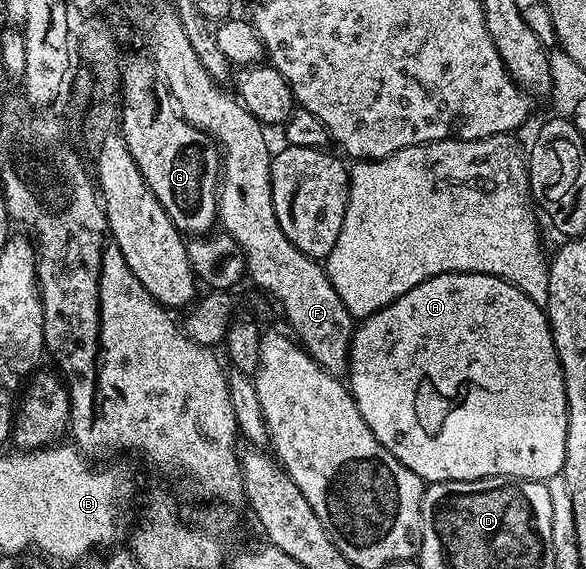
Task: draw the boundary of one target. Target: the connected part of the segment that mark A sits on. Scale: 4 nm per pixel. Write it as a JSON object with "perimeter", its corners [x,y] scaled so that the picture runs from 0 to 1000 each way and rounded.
{"perimeter":[[[754,482],[739,485],[712,506],[698,506],[691,520],[671,527],[657,541],[637,548],[604,575],[596,624],[596,684],[623,745],[643,766],[647,779],[679,812],[691,815],[724,849],[792,847],[823,840],[860,844],[898,844],[932,847],[935,840],[961,831],[964,812],[964,759],[968,757],[968,705],[964,703],[964,668],[957,640],[951,633],[951,612],[944,612],[940,571],[933,568],[928,540],[918,538],[896,513],[875,499],[833,482]]]}

